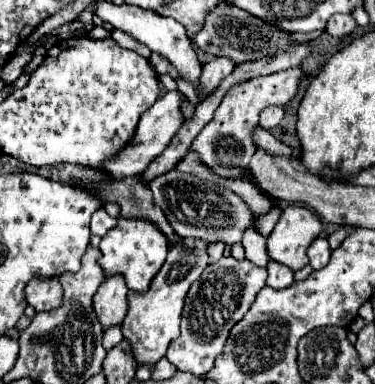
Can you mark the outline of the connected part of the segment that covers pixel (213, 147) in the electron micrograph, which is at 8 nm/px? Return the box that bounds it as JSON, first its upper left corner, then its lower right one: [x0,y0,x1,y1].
[190,68,302,178]

